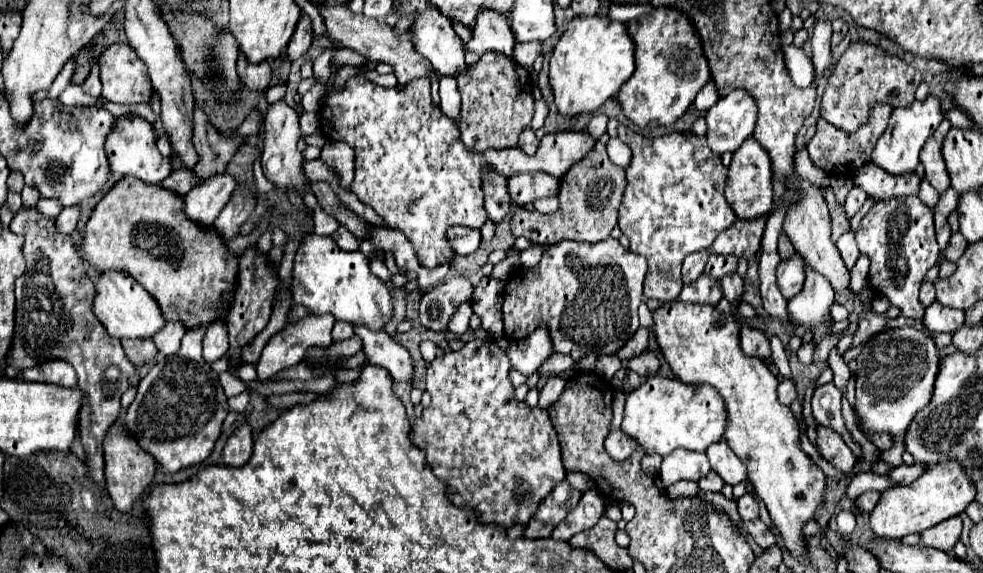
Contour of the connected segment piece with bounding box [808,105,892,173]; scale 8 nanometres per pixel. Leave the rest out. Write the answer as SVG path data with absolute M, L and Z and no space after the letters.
M876 105L876 109L872 109L872 121L868 125L864 125L864 129L860 129L856 133L844 133L842 129L836 129L828 121L818 119L816 133L808 143L810 159L814 161L814 165L826 167L828 171L830 171L830 165L834 165L834 167L838 167L840 173L852 173L860 165L865 165L868 161L871 161L872 149L874 149L878 137L884 133L886 125L888 125L890 113L892 113L892 109L888 109L888 105Z

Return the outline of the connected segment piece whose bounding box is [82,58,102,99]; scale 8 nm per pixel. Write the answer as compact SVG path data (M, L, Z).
M96 58L94 60L92 71L88 73L88 77L86 77L86 79L84 79L84 83L82 83L82 89L84 89L84 93L92 95L94 99L96 99L96 97L100 97L100 91L102 91L102 85L100 85L98 59L99 58Z

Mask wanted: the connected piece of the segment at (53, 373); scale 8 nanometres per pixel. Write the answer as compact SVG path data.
M40 363L22 371L24 381L40 381L40 383L56 383L64 387L76 387L76 375L70 365L64 363Z

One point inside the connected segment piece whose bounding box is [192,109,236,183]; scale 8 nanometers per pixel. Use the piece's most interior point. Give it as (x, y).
(215, 151)

